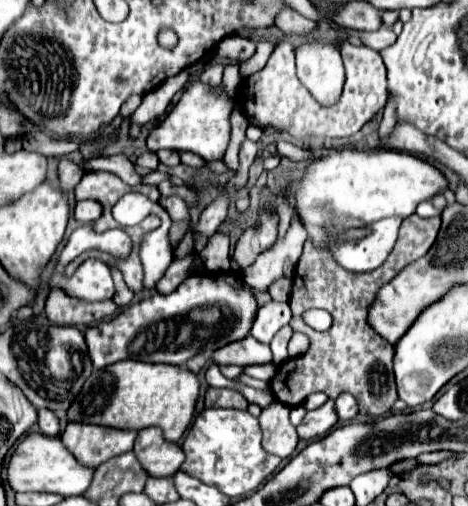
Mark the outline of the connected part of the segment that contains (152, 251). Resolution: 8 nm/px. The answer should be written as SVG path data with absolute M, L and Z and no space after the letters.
M159 206L159 218L161 218L161 226L157 230L149 232L141 242L141 260L143 260L143 268L145 268L145 288L151 288L151 280L159 280L173 261L168 232L170 227L167 227L169 216L167 216L163 206Z

